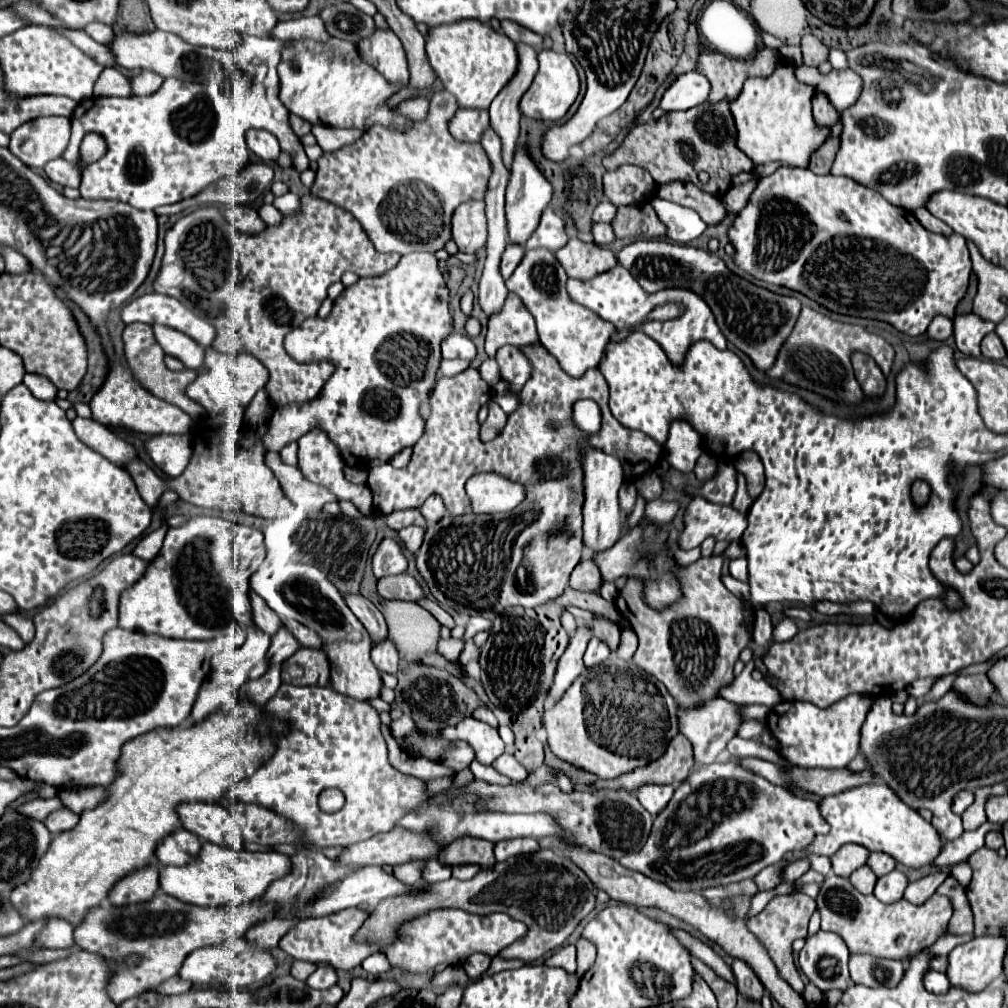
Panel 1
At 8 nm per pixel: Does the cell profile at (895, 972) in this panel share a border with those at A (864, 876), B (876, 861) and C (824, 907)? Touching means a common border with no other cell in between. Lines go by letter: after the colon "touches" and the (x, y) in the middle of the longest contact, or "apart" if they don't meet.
A: apart
B: apart
C: touches (877, 957)

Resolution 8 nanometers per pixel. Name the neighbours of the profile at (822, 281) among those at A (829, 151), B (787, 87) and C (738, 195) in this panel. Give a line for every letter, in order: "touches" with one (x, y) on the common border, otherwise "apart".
A: touches (816, 172)
B: touches (794, 166)
C: touches (748, 198)

